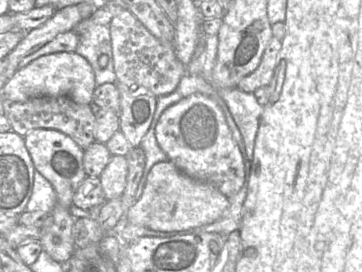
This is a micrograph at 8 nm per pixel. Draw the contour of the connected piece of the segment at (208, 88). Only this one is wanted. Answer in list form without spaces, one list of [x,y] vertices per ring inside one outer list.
[[[185,73],[182,76],[177,88],[170,94],[158,97],[155,113],[151,123],[158,123],[161,114],[166,108],[178,102],[182,98],[199,93],[213,99],[222,109],[227,120],[227,124],[232,132],[237,144],[244,145],[242,134],[236,125],[227,105],[220,98],[214,85],[199,75]]]

